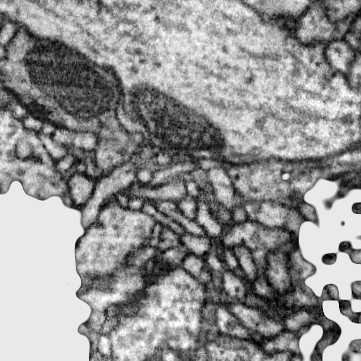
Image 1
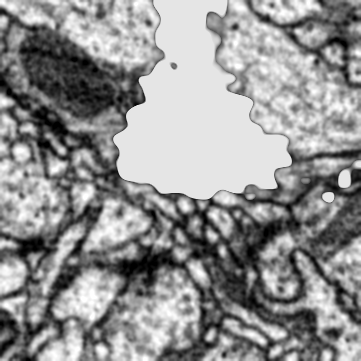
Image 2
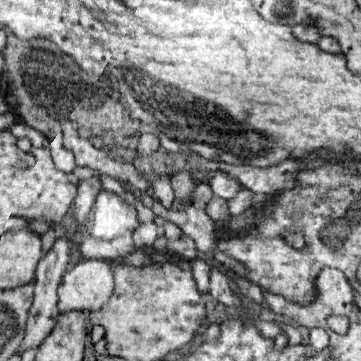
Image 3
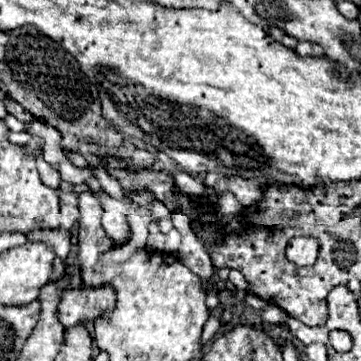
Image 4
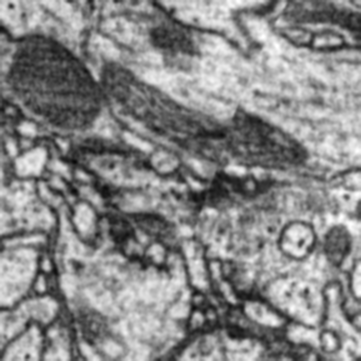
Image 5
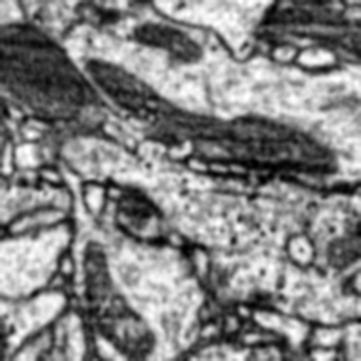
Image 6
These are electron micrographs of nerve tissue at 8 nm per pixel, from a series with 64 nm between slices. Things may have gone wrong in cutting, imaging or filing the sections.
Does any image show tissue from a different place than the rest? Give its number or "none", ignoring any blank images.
none

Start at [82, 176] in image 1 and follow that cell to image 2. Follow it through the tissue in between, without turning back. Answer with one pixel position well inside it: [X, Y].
[83, 193]

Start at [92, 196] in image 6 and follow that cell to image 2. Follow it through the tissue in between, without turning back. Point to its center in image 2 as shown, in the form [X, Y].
[117, 223]

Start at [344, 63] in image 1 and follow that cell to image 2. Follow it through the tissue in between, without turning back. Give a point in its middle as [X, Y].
[335, 53]

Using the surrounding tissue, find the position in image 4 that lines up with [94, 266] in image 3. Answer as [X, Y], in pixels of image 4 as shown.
[104, 281]

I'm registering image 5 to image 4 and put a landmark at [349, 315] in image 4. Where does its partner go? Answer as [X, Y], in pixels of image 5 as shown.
[342, 312]

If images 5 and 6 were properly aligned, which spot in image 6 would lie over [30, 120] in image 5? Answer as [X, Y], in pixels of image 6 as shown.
[26, 111]

